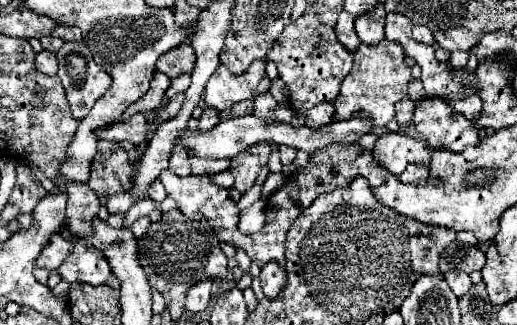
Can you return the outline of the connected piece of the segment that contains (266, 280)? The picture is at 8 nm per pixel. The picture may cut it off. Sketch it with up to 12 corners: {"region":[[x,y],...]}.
{"region":[[270,262],[262,268],[264,294],[278,296],[284,286],[284,270],[280,264]]}

